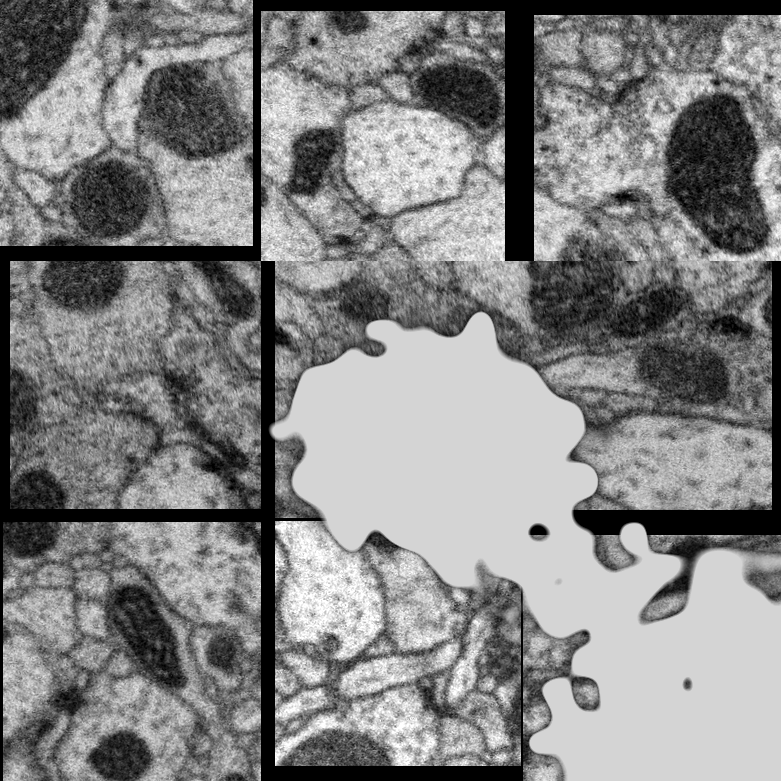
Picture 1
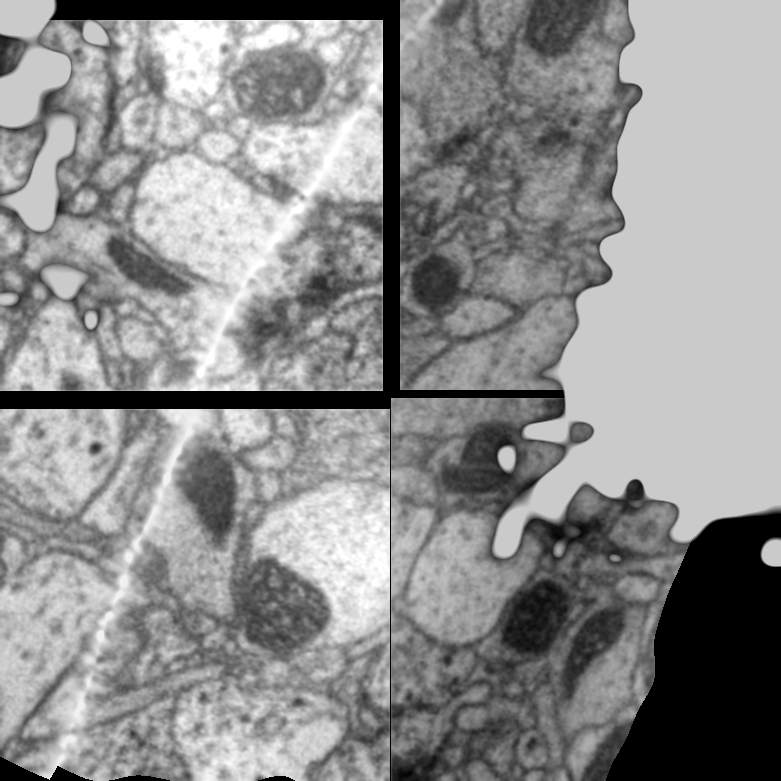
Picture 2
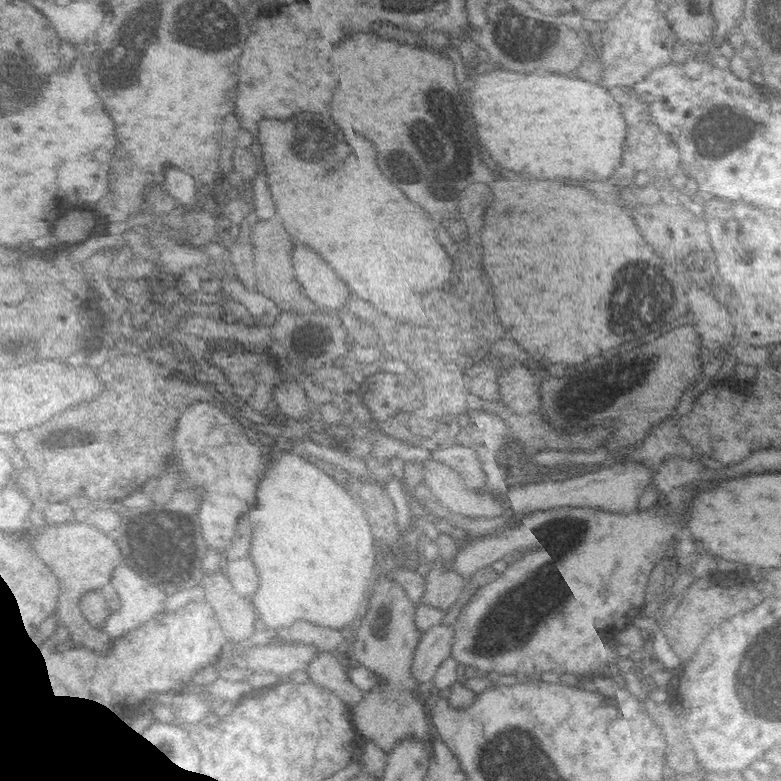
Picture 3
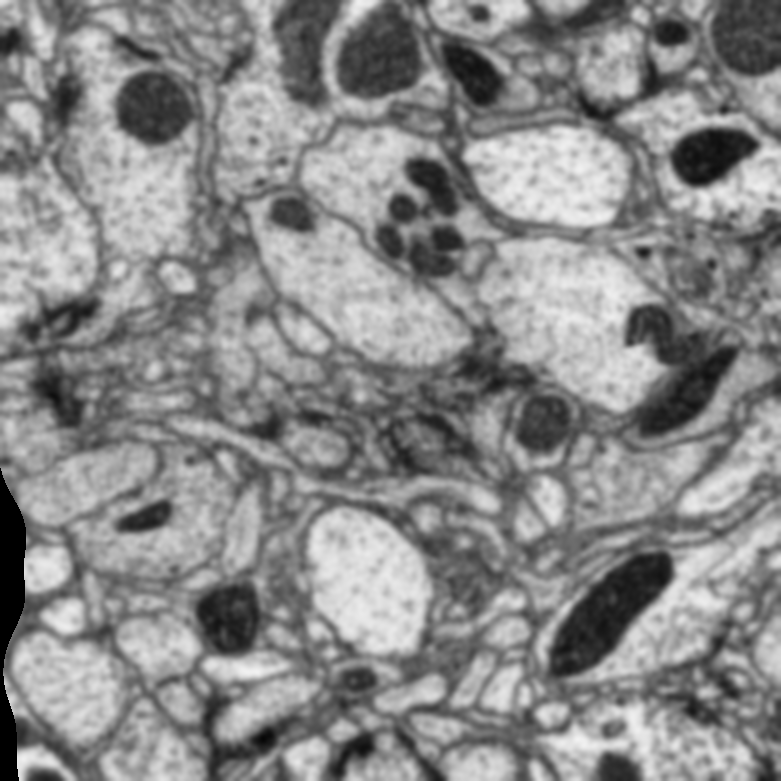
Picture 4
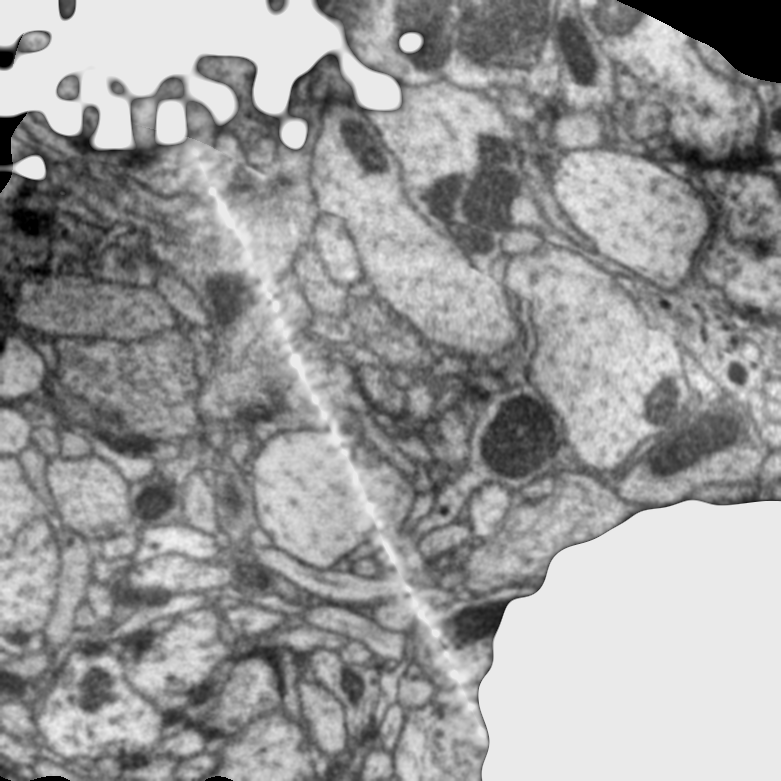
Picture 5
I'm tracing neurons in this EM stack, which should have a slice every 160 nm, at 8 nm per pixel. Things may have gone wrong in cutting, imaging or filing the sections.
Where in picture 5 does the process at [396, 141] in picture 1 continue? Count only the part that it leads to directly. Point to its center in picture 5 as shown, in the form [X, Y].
[640, 216]

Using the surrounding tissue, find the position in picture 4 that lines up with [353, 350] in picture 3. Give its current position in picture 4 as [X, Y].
[384, 396]

